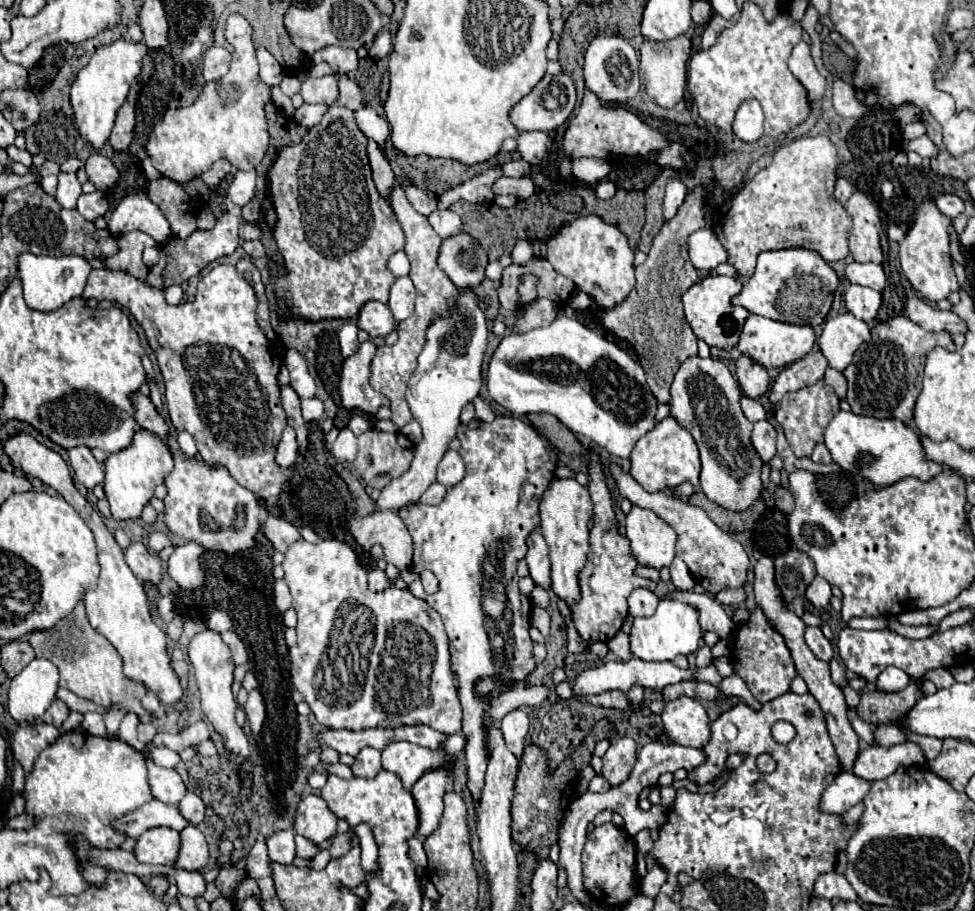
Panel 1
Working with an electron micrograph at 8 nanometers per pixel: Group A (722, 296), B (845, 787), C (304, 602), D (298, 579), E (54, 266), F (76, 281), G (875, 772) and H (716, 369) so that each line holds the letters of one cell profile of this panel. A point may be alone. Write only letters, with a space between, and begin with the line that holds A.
A
B
C D
E F
G
H

